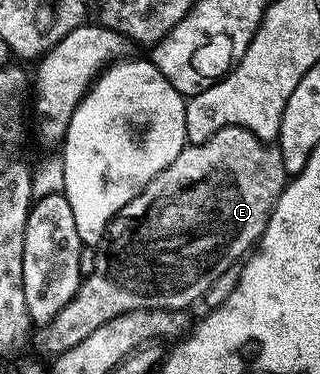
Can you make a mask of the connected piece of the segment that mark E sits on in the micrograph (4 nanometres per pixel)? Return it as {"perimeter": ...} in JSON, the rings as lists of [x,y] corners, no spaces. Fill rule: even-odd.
{"perimeter":[[[236,125],[217,131],[200,145],[188,144],[165,171],[158,173],[132,201],[125,203],[108,223],[102,239],[94,246],[94,271],[84,276],[77,295],[34,334],[36,347],[43,353],[58,355],[69,351],[69,347],[77,347],[81,339],[97,331],[101,323],[117,319],[117,315],[138,309],[186,310],[186,305],[198,302],[213,281],[223,271],[229,271],[258,242],[288,180],[278,148]]]}

